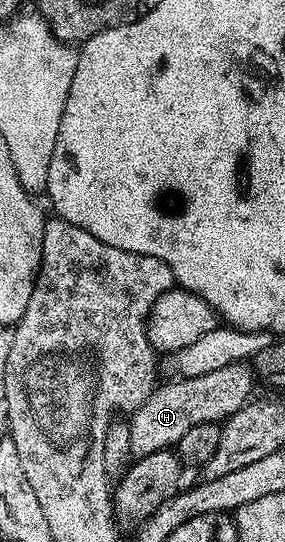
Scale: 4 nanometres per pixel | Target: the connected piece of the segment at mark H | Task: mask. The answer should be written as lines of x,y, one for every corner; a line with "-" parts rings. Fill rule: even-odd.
249,363
226,365
200,377
176,378
171,384
159,383
150,397
129,417
131,457
137,458
173,449
200,422
213,424
229,420
236,410
249,404
255,395
256,372

